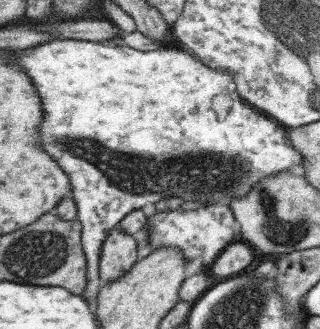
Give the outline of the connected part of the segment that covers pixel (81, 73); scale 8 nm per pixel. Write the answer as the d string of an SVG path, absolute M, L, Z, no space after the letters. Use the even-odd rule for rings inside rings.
M54 39L40 43L18 52L16 64L22 66L26 76L32 80L34 90L40 96L42 104L42 126L38 128L42 152L46 152L68 177L70 185L69 196L76 206L76 217L81 227L82 251L86 259L86 287L79 294L88 305L88 308L96 308L96 295L98 290L98 263L102 241L106 239L106 233L118 225L118 222L132 212L140 208L154 208L154 204L163 198L170 196L181 198L183 201L206 201L209 205L228 205L233 198L243 197L251 189L254 183L267 176L280 171L286 171L289 166L301 165L301 156L291 145L284 143L284 127L276 125L276 122L260 114L252 106L248 105L235 91L232 76L222 70L210 70L202 66L196 56L180 45L169 48L151 49L140 52L136 48L128 48L126 45L110 45L104 42L90 42L89 40Z

